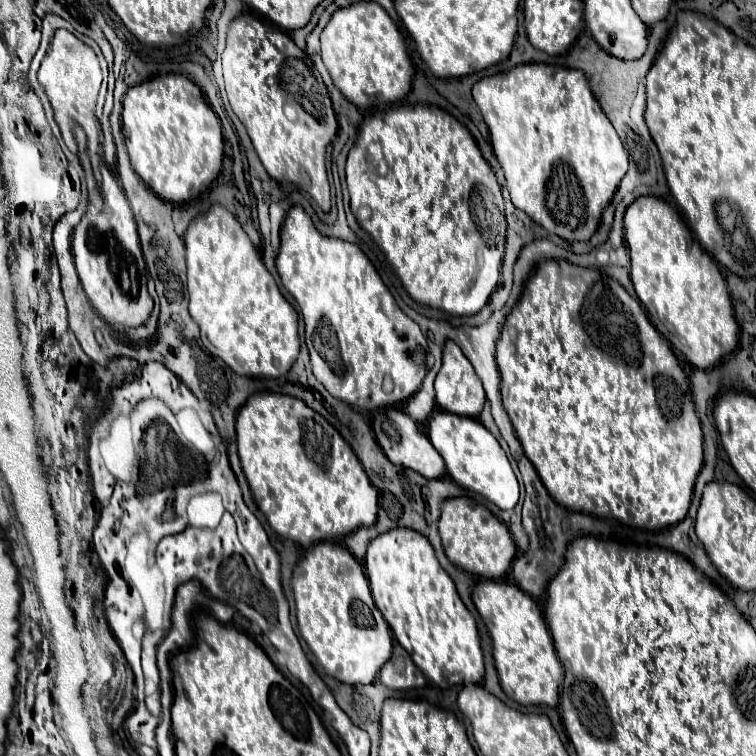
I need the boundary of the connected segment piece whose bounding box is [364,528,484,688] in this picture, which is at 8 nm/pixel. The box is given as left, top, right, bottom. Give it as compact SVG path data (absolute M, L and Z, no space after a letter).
M406 528L388 530L386 534L380 534L378 538L374 538L374 542L370 542L364 558L364 566L378 610L386 618L396 640L406 648L414 664L422 670L422 674L430 682L434 682L440 688L482 682L484 658L482 658L476 622L472 614L466 610L464 602L460 600L452 578L442 570L428 538L422 538L422 534Z

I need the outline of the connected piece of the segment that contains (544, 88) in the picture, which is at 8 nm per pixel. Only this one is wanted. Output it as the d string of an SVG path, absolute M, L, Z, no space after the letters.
M518 64L508 72L478 80L472 96L488 124L492 148L504 170L512 204L568 242L588 240L596 232L602 210L612 200L622 176L628 172L628 156L614 126L594 98L586 76L580 70L562 66Z

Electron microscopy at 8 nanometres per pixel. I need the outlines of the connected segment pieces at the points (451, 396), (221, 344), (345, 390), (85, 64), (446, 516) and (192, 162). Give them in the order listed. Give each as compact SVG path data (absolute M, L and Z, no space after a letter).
M446 340L442 352L442 368L434 382L436 402L442 410L476 418L486 402L482 380L474 374L470 360L462 354L462 350Z
M214 204L208 212L196 216L186 234L186 266L188 266L188 294L190 316L200 326L202 340L208 336L210 354L222 358L236 374L242 376L268 376L278 378L290 370L300 352L298 342L298 314L290 302L280 294L276 280L266 270L260 254L242 230L234 214L222 204Z
M292 206L288 210L280 230L280 240L282 244L276 256L276 268L282 286L296 298L306 322L306 346L310 350L310 362L316 380L322 382L334 398L340 398L362 410L392 406L412 396L428 370L434 366L434 358L428 350L424 334L420 332L420 326L398 308L394 296L384 286L366 254L356 244L322 236L302 206Z
M56 30L54 38L50 42L50 50L44 56L40 70L38 70L38 82L46 90L46 96L50 98L54 120L62 132L62 138L66 146L76 152L76 142L72 136L72 124L80 124L88 136L88 156L92 160L92 166L100 164L100 122L94 118L94 106L96 96L102 84L102 70L98 64L98 58L90 46L86 46L82 40L78 40L68 30Z
M448 498L446 502L442 502L438 530L450 562L470 574L490 580L500 578L506 574L516 556L516 544L510 536L510 530L488 508L472 504L470 498Z
M182 74L154 76L124 96L122 126L132 168L164 200L186 202L204 192L222 168L224 140L204 94Z

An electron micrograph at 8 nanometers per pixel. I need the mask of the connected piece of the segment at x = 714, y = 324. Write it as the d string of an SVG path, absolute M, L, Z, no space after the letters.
M642 196L634 200L626 208L624 216L624 230L626 230L626 244L630 250L630 278L634 290L648 310L650 320L654 326L672 342L676 350L680 350L690 364L700 370L716 366L726 354L730 354L738 344L738 322L734 318L730 294L726 282L716 266L716 262L706 254L700 244L692 238L686 224L676 216L676 210L662 198L656 196Z

